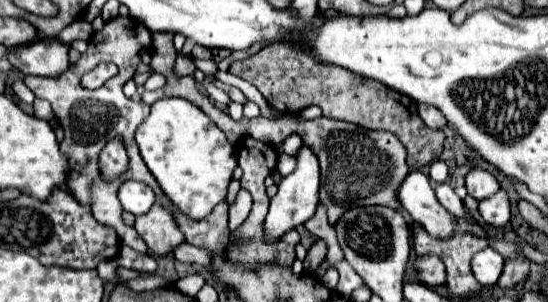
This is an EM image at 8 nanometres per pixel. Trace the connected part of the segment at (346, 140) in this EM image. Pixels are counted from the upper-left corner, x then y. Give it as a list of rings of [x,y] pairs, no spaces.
[[[152,34],[150,66],[154,72],[162,72],[168,78],[168,82],[160,90],[142,92],[142,100],[146,104],[154,104],[160,98],[172,98],[172,96],[184,98],[184,100],[200,106],[200,110],[204,110],[204,114],[208,114],[208,118],[212,118],[216,122],[216,126],[226,132],[226,136],[232,144],[238,142],[242,138],[242,134],[250,134],[256,140],[280,146],[292,132],[298,132],[302,136],[304,144],[310,146],[320,160],[320,172],[322,172],[320,202],[328,208],[330,224],[336,224],[336,220],[346,212],[346,202],[364,204],[364,206],[380,204],[380,206],[396,208],[396,210],[404,210],[400,206],[400,200],[396,198],[396,190],[400,188],[400,182],[404,182],[404,178],[408,176],[410,168],[406,164],[406,150],[394,134],[382,132],[382,130],[368,130],[368,128],[362,128],[362,126],[356,126],[350,122],[330,120],[324,116],[316,118],[316,120],[294,120],[292,116],[284,116],[282,120],[272,120],[272,118],[232,120],[228,114],[224,114],[222,110],[214,108],[208,102],[208,98],[198,88],[198,84],[194,82],[192,76],[180,78],[172,72],[172,64],[176,60],[176,50],[174,50],[172,38],[174,38],[174,34]]]

